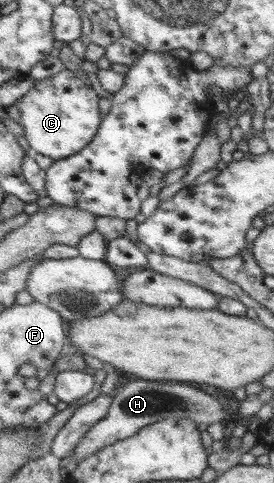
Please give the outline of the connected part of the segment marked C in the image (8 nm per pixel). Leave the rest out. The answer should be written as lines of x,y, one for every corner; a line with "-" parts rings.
62,70
48,78
36,80
17,102
20,126
32,153
41,153
52,159
66,159
92,141
103,118
98,106
100,96
92,88
84,70

